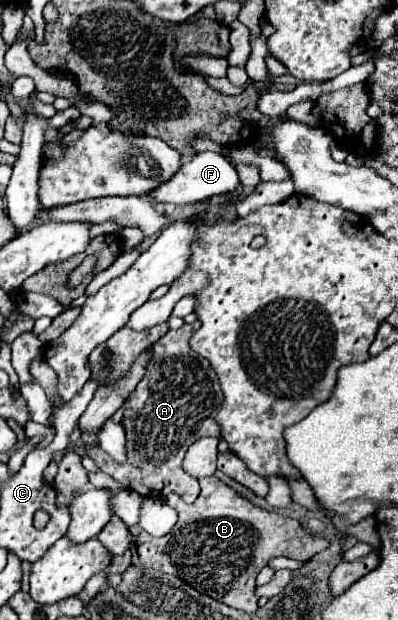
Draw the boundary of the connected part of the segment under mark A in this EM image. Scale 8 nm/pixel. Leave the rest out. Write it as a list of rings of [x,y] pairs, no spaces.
[[[199,321],[183,325],[177,331],[167,331],[167,335],[153,343],[147,373],[131,393],[127,415],[123,415],[123,427],[127,433],[127,463],[113,463],[113,459],[95,445],[93,435],[81,437],[89,457],[103,473],[145,497],[167,497],[175,491],[185,501],[195,499],[199,495],[199,483],[183,471],[183,457],[189,445],[193,445],[199,437],[219,435],[217,411],[223,405],[223,391],[217,373],[209,367],[207,359],[195,355],[189,347],[189,339],[197,329]]]

